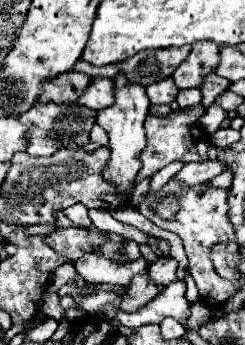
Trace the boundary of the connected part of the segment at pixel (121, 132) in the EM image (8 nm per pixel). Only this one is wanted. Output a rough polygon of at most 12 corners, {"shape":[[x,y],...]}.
{"shape":[[126,74],[96,124],[110,136],[106,178],[126,190],[146,146],[150,100]]}

